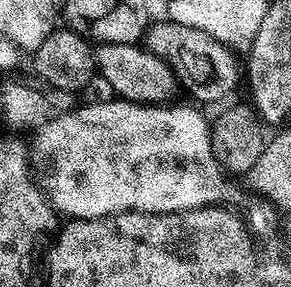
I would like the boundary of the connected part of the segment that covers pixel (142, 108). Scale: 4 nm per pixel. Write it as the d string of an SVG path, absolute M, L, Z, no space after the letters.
M109 99L110 101L94 101L91 105L79 104L70 112L47 122L33 134L34 142L29 142L28 156L32 176L39 189L46 195L54 212L66 219L100 219L111 217L117 213L175 213L189 209L205 209L213 206L222 197L222 177L224 170L218 164L210 142L211 122L198 109L192 109L179 103L147 103L138 105L135 101Z

